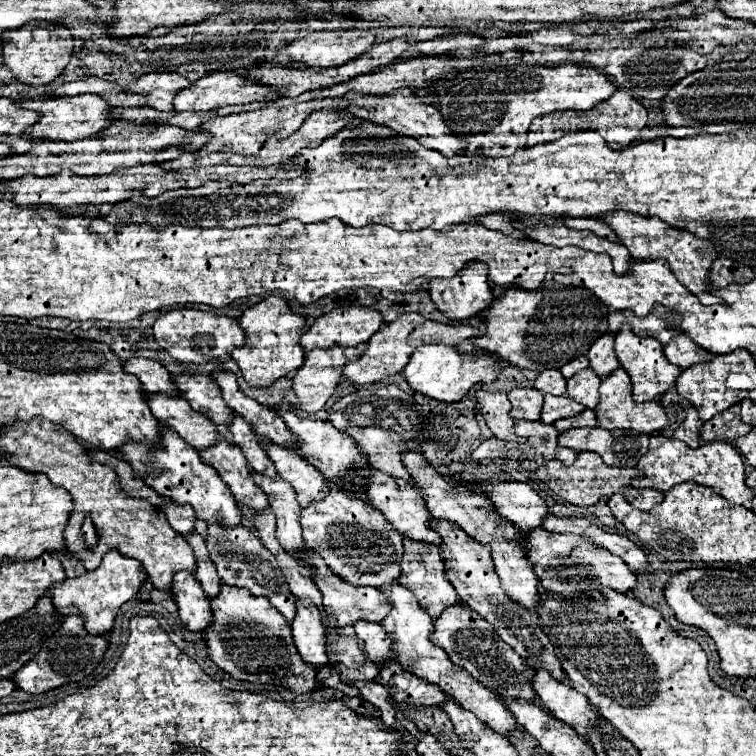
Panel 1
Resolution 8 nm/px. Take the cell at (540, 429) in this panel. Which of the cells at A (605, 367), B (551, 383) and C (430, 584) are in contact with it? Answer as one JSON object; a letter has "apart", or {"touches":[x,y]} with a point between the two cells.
{"A":"apart","B":"apart","C":"apart"}

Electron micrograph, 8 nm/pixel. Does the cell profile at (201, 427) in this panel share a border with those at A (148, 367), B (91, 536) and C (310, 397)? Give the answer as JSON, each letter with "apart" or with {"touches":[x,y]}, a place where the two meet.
{"A":{"touches":[164,394]},"B":"apart","C":"apart"}

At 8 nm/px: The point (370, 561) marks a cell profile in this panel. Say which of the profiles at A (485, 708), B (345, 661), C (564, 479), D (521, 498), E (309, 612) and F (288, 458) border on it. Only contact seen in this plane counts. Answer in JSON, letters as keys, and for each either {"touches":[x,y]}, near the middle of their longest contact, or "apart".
{"A":{"touches":[388,583]},"B":"apart","C":"apart","D":"apart","E":"apart","F":{"touches":[319,500]}}

